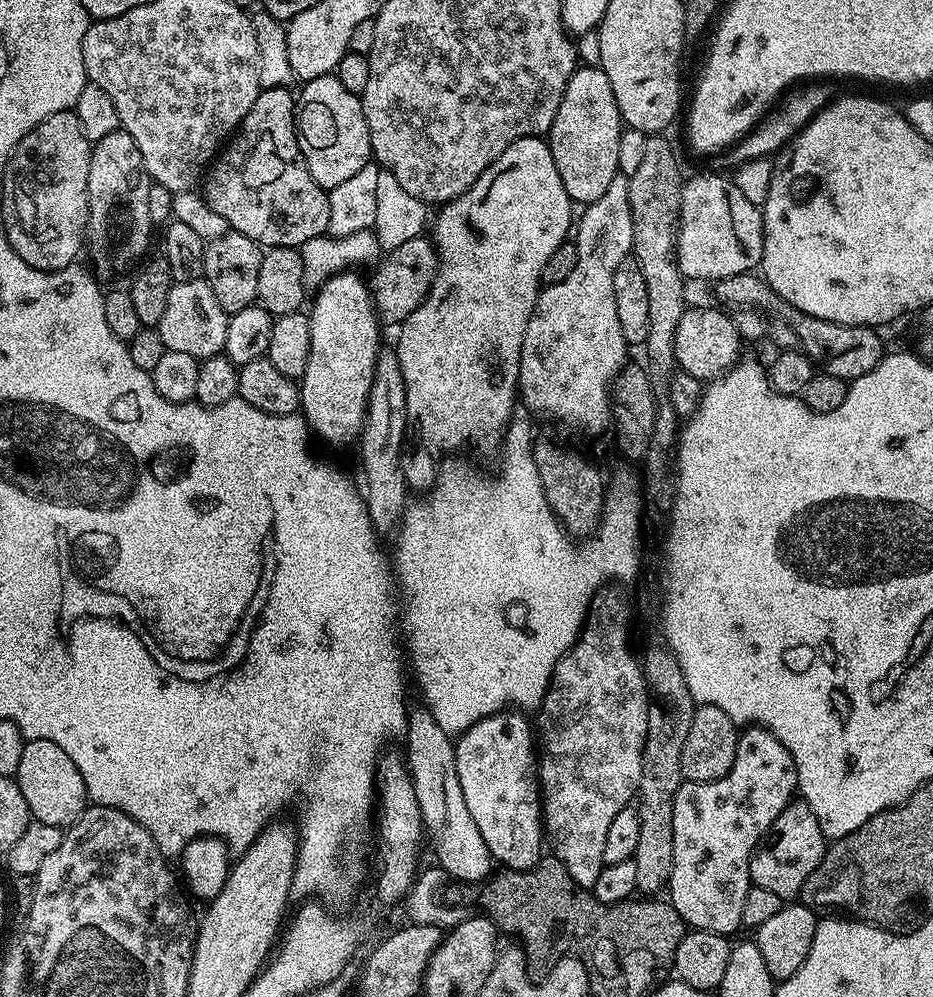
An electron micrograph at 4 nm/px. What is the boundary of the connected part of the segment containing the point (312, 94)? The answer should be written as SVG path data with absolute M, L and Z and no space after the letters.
M335 74L314 78L303 85L298 92L296 101L296 137L300 152L304 155L306 166L310 170L310 178L318 182L318 186L329 190L341 185L346 178L353 177L373 159L372 143L370 142L370 130L366 126L366 114L359 96L350 94L346 86Z

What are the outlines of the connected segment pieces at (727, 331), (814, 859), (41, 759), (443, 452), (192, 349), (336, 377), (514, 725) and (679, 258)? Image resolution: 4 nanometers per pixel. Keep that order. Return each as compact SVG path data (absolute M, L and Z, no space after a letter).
M685 307L674 334L674 354L679 371L690 374L702 382L711 382L730 371L741 359L742 337L727 311L716 308Z
M793 799L791 804L774 818L770 830L757 844L748 863L748 879L755 887L778 894L782 902L799 897L802 886L810 874L824 860L826 837L814 818L814 810L803 799Z
M27 741L15 780L29 807L31 819L46 822L49 826L67 829L80 819L89 803L88 791L82 782L82 774L78 774L78 766L74 766L74 761L62 749L54 746L54 742Z
M527 136L514 142L492 165L481 174L478 182L470 186L458 198L443 205L436 216L436 221L430 224L430 239L436 246L436 277L428 297L417 306L414 314L410 314L399 325L400 337L396 340L394 351L402 366L402 378L406 386L406 434L404 435L404 452L400 455L404 480L409 489L431 489L436 483L436 474L442 461L449 454L456 454L459 448L476 448L479 444L488 444L499 437L508 427L508 421L514 415L512 407L518 404L518 389L520 387L520 359L522 358L522 338L526 334L526 326L530 322L530 314L534 310L536 300L540 296L542 281L542 266L546 266L546 258L558 250L569 239L574 228L574 205L566 194L566 186L562 186L562 177L558 175L558 166L554 166L552 151L548 149L547 139L539 136Z
M201 278L181 284L173 283L158 329L167 351L190 354L196 360L203 361L210 356L219 356L223 353L228 317L229 313L224 312L222 306L218 306L214 290L210 290L208 283Z
M352 270L342 271L321 284L315 293L316 301L308 316L310 322L310 358L306 362L306 374L301 376L300 412L308 422L308 427L316 432L328 444L344 444L347 440L355 441L364 427L364 416L368 413L368 395L374 382L374 366L379 358L381 321L372 304L369 285Z
M505 710L503 712L496 712L492 716L487 716L486 718L482 718L479 720L474 726L470 726L466 731L459 733L458 739L455 741L456 745L456 765L458 766L458 778L462 782L462 798L466 798L466 810L470 810L470 818L474 818L474 823L478 826L478 834L482 834L482 842L486 842L486 846L490 850L490 854L492 855L493 861L497 865L503 866L504 868L513 868L514 870L526 870L528 868L533 868L538 861L542 859L542 851L540 852L540 844L545 843L546 837L544 834L544 830L542 827L542 793L540 790L540 781L538 779L538 760L535 754L537 753L537 745L534 743L534 728L530 723L529 717L528 720L523 711L520 710Z
M692 176L680 189L680 218L676 230L676 265L689 281L719 282L731 276L759 269L764 245L764 213L761 205L750 202L731 179L724 176Z

